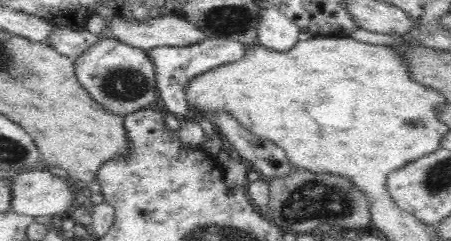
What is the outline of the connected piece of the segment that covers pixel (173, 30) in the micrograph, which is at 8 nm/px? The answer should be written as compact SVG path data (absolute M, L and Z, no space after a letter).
M164 16L141 22L115 17L107 21L107 30L101 37L118 40L121 43L138 47L139 49L157 49L159 47L189 47L203 43L207 34L184 17Z

